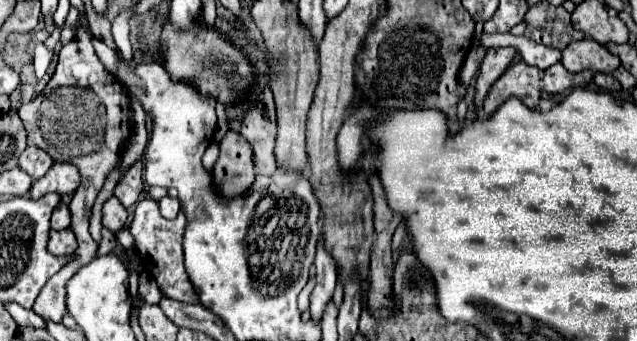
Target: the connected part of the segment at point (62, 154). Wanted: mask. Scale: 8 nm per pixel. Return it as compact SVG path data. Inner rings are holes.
M81 29L59 51L59 61L55 67L53 77L49 79L47 87L39 97L35 97L31 103L25 103L17 111L21 115L21 121L25 123L25 131L29 135L29 141L33 141L37 147L41 147L55 163L73 163L81 173L81 185L79 191L75 191L69 211L71 211L71 231L77 237L77 259L71 259L65 263L65 269L57 271L41 289L39 297L35 299L33 311L45 319L61 321L65 313L65 283L81 269L85 263L95 259L97 243L89 235L89 217L91 209L95 205L95 199L99 191L103 189L109 173L121 163L123 149L127 147L127 141L131 137L131 117L129 117L129 93L123 83L119 83L117 77L107 73L103 65L99 63L95 49L91 45L89 35ZM107 125L107 151L103 149L103 127Z

